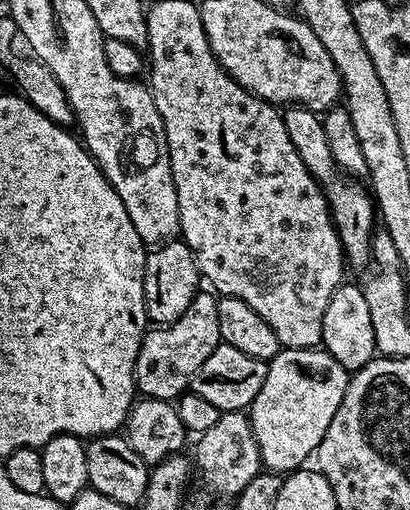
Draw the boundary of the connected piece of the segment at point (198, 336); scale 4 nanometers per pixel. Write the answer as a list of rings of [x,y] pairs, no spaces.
[[[206,289],[199,290],[198,295],[192,297],[192,305],[188,305],[188,309],[184,309],[184,313],[175,323],[155,326],[142,336],[140,353],[136,357],[134,386],[145,398],[174,401],[189,388],[190,378],[196,373],[196,369],[200,369],[200,365],[204,365],[204,361],[208,361],[208,357],[212,357],[212,349],[216,349],[222,342],[220,316],[216,313],[218,300],[217,294]]]

